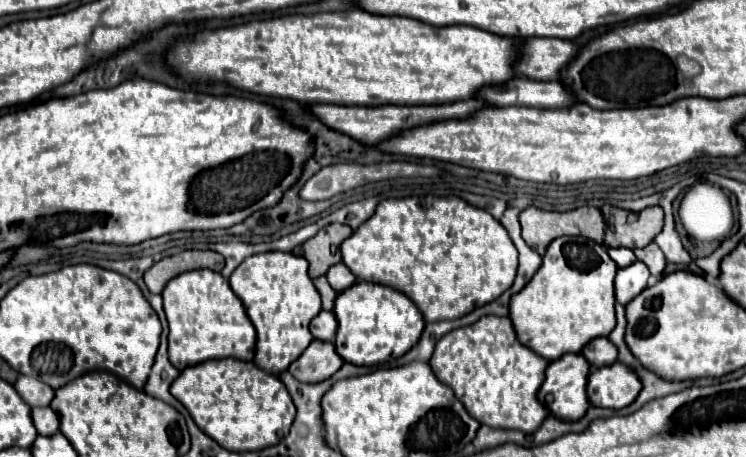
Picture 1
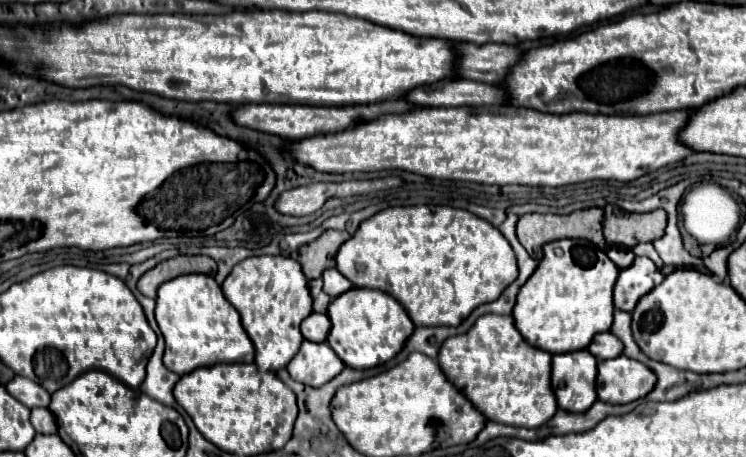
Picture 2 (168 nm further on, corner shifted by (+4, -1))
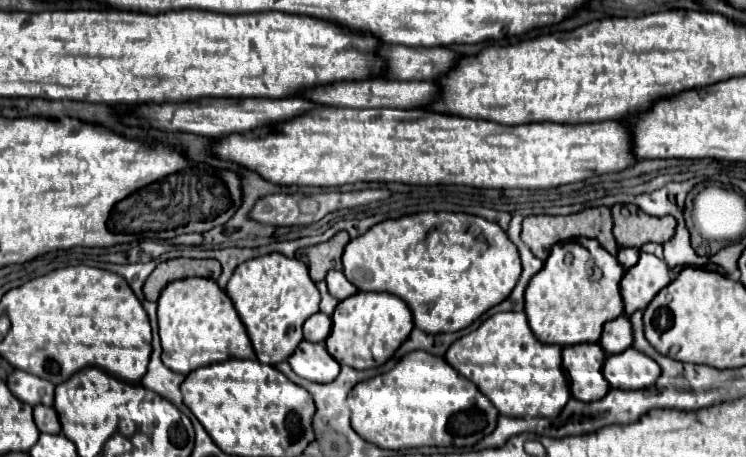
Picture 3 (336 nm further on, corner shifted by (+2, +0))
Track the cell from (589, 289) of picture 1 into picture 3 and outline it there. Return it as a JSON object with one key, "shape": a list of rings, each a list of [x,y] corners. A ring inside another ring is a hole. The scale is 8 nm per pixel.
{"shape":[[[574,238],[554,246],[544,268],[530,280],[526,288],[526,316],[538,340],[546,344],[580,344],[598,342],[602,326],[624,312],[620,296],[620,280],[624,266],[606,252],[596,240]],[[566,256],[572,256],[566,264]]]}

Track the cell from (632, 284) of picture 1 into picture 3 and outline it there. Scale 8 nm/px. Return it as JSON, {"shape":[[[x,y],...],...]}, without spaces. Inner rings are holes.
{"shape":[[[640,254],[636,266],[628,268],[622,282],[620,292],[624,298],[624,314],[630,316],[636,310],[644,310],[652,298],[670,284],[670,270],[664,260],[654,254]]]}

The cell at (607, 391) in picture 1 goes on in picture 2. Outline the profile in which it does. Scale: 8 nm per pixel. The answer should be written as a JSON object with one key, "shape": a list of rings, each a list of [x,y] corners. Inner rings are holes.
{"shape":[[[620,355],[598,365],[596,393],[604,403],[622,405],[648,395],[654,383],[656,377],[646,365]]]}

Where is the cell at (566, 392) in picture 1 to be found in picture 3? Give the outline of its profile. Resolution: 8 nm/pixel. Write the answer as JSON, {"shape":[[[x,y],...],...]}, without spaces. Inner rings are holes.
{"shape":[[[598,344],[566,346],[562,352],[562,370],[568,376],[570,392],[578,400],[594,402],[602,398],[610,384],[602,380],[602,362],[606,352]]]}

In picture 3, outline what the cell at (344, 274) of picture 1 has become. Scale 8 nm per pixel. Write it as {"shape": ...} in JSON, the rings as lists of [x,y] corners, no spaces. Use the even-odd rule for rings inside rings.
{"shape":[[[330,270],[330,272],[326,274],[326,284],[328,284],[328,292],[330,292],[336,300],[344,300],[344,298],[348,298],[348,296],[352,296],[352,294],[358,292],[358,290],[354,288],[354,284],[350,284],[350,282],[346,280],[346,276],[344,276],[342,272],[338,272],[338,270]]]}

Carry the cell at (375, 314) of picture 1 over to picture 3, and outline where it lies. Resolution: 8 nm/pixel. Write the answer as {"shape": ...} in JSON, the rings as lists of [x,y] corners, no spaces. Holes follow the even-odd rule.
{"shape":[[[356,292],[336,306],[332,322],[334,324],[330,336],[326,338],[326,348],[334,358],[338,358],[340,366],[350,366],[354,370],[382,366],[414,328],[406,302],[386,292]]]}

